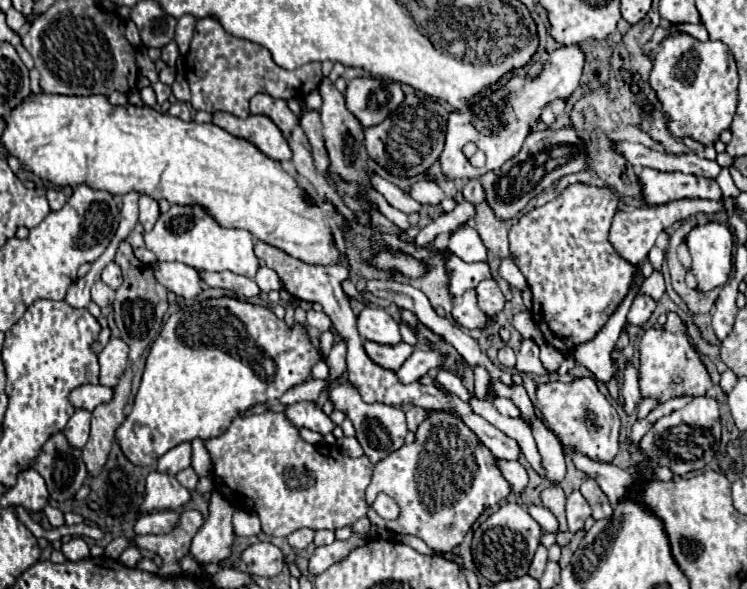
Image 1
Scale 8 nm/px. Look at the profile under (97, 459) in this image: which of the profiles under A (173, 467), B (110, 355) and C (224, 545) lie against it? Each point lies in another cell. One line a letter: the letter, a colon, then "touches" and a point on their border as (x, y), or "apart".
A: apart
B: touches (121, 377)
C: apart

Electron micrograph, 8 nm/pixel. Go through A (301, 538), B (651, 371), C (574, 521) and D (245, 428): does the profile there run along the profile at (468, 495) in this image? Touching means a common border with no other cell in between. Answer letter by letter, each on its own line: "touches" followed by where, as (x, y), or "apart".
A: apart
B: apart
C: apart
D: touches (365, 490)

